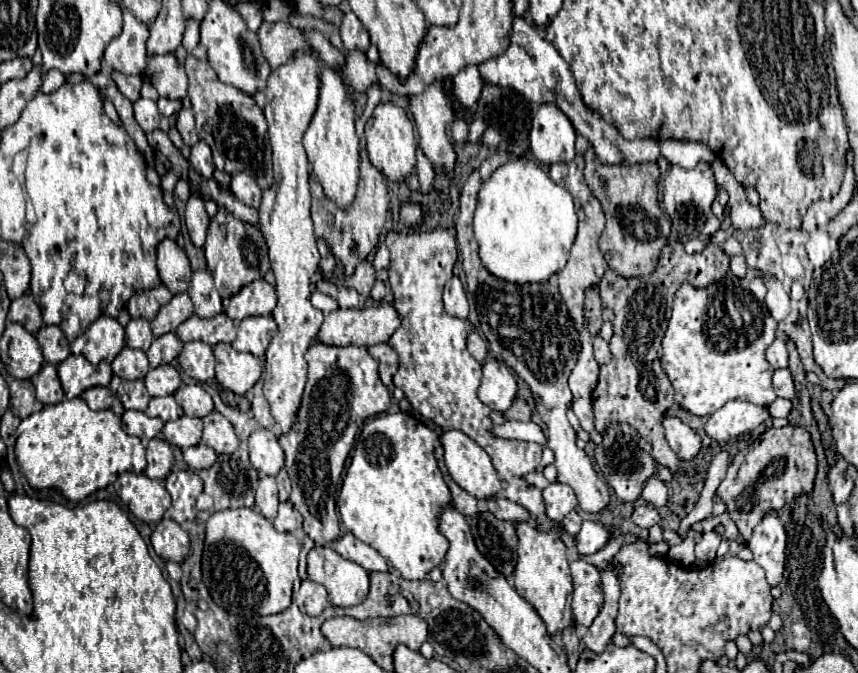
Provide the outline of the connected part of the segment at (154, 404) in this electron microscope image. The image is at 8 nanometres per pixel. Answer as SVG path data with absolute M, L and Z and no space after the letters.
M162 396L154 397L150 400L146 414L148 414L148 416L158 416L158 418L162 418L164 422L168 422L177 420L184 412L182 408L176 404L174 396Z

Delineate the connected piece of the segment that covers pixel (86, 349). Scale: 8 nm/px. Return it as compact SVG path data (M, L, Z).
M100 316L100 320L88 328L84 338L86 340L80 340L79 336L70 343L71 353L86 356L94 366L102 360L112 362L124 348L124 328L110 316Z

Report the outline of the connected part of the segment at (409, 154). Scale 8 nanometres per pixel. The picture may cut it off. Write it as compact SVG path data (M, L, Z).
M392 102L378 104L374 114L366 122L366 142L368 142L370 162L388 180L400 182L414 170L414 166L416 166L416 136L414 136L414 124L406 116L404 108L392 104Z

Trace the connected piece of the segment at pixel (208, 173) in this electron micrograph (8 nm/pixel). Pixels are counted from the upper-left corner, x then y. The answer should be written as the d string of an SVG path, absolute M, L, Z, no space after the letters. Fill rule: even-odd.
M200 140L192 146L192 154L190 154L190 164L194 166L196 172L200 172L204 178L212 178L214 172L214 160L212 160L212 150L210 146Z

